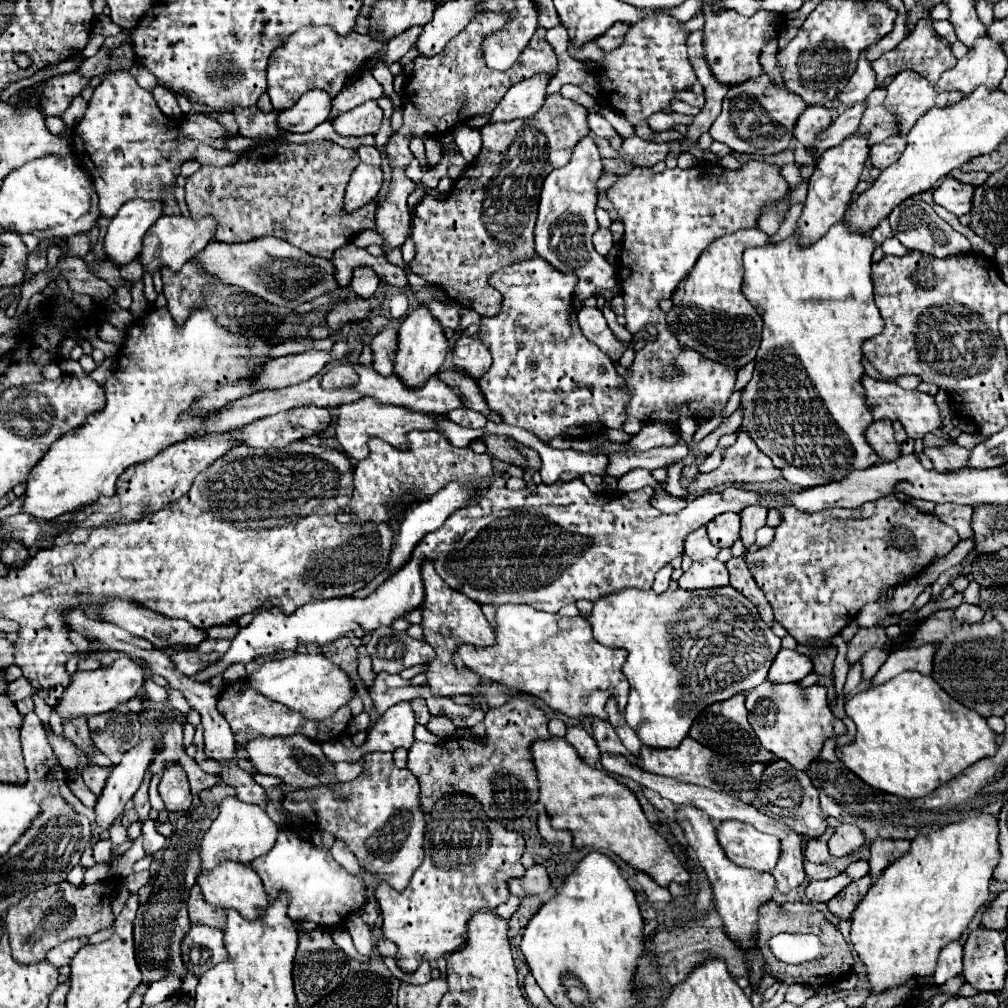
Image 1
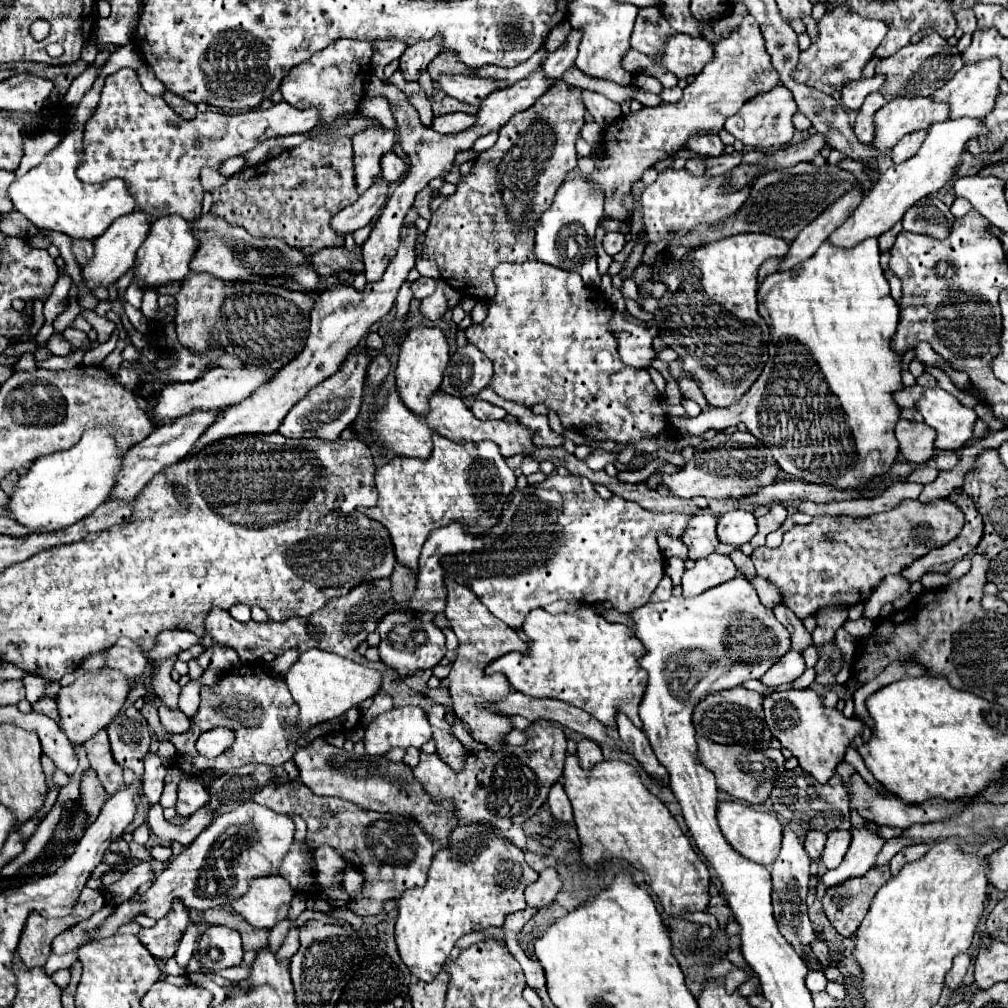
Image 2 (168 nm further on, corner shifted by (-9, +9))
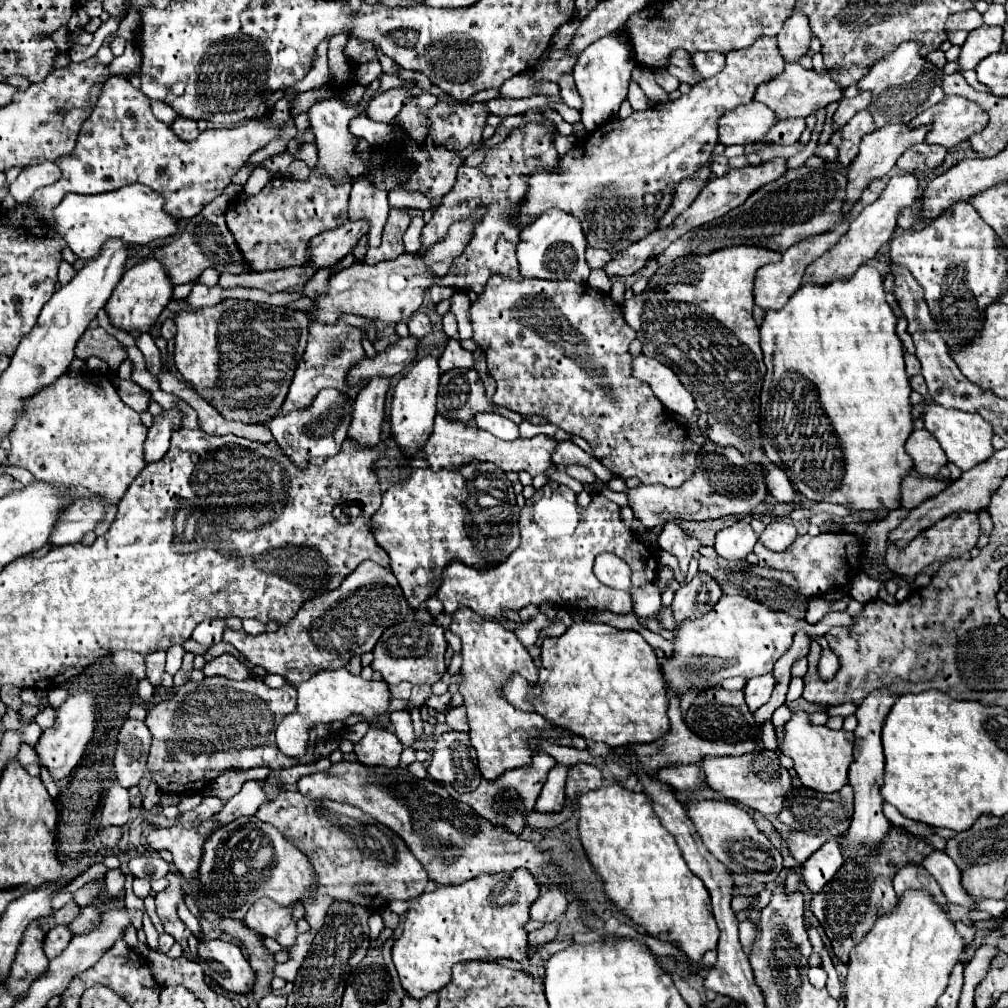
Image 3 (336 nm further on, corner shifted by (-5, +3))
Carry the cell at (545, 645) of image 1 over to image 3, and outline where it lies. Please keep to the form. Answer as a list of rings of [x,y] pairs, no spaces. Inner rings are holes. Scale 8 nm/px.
[[[580,621],[572,623],[564,635],[560,637],[546,637],[542,641],[542,665],[540,665],[540,679],[538,683],[528,683],[524,677],[510,677],[504,685],[506,701],[522,711],[536,711],[550,723],[568,729],[574,735],[582,735],[588,741],[602,741],[612,749],[636,745],[636,743],[650,743],[662,737],[668,729],[668,695],[666,683],[660,673],[658,657],[654,649],[642,639],[640,633],[632,629],[614,629],[604,623],[594,621]]]

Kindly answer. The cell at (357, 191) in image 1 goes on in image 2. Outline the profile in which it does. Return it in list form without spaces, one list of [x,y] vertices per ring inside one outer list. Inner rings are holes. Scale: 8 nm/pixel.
[[[378,179],[378,183],[374,187],[370,187],[370,191],[366,191],[364,195],[360,195],[360,199],[342,209],[338,215],[334,215],[334,219],[330,221],[330,227],[346,237],[354,231],[358,231],[360,227],[366,227],[370,225],[372,219],[376,219],[386,203],[386,197],[388,197],[388,183],[386,179]]]

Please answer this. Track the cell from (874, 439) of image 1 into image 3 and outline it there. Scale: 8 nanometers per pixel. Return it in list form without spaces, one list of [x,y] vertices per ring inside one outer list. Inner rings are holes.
[[[926,429],[912,431],[904,447],[906,447],[906,453],[914,461],[914,471],[918,471],[924,477],[936,475],[938,469],[948,463],[946,453],[938,445],[936,437],[932,433],[928,433]]]

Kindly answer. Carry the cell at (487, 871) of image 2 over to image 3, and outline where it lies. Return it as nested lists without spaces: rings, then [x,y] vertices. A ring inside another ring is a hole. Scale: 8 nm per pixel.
[[[516,869],[514,873],[494,873],[494,875],[478,875],[472,881],[464,881],[460,885],[434,885],[432,891],[422,893],[414,899],[412,907],[406,911],[404,931],[394,941],[392,961],[396,965],[402,987],[414,999],[422,999],[428,993],[440,991],[452,977],[450,969],[458,961],[474,961],[474,959],[514,959],[522,961],[526,957],[526,931],[524,925],[530,919],[528,907],[538,899],[540,887],[534,875],[528,869]]]

